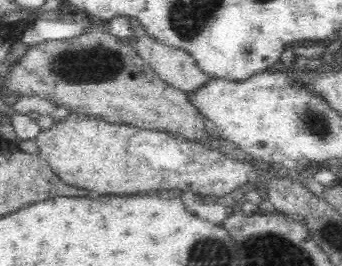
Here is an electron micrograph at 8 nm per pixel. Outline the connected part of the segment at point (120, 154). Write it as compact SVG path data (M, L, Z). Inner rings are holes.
M75 112L51 128L41 130L36 142L38 153L63 182L83 187L93 196L147 193L177 187L175 193L179 194L223 197L235 193L253 173L251 165L203 147L200 141L192 142L169 132L108 122Z

